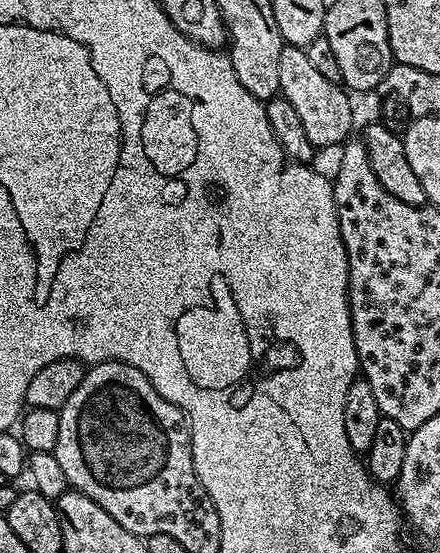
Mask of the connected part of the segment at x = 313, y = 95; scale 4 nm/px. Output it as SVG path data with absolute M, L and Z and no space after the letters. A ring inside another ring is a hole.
M283 44L280 51L280 93L288 99L288 103L292 103L308 139L316 147L338 147L351 136L350 128L354 125L354 109L350 106L351 94L339 82L324 79L324 75L320 75L320 71L316 71L314 64L309 61L305 49Z

